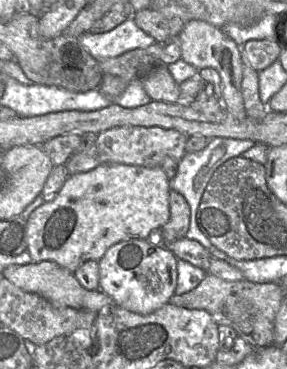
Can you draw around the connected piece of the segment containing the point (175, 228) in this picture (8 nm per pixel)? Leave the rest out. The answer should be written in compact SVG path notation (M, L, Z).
M170 189L168 221L147 240L155 245L163 245L185 237L190 222L190 207L182 194Z

